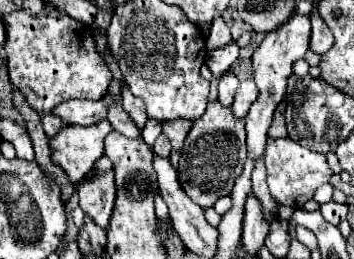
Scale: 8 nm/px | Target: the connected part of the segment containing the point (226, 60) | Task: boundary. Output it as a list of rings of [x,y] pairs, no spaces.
[[[232,40],[232,42],[226,44],[226,46],[220,46],[220,48],[216,48],[216,50],[210,50],[208,56],[206,56],[206,64],[208,64],[208,68],[212,70],[214,76],[220,76],[222,72],[230,70],[230,66],[236,62],[238,54],[240,54],[240,48],[238,48],[238,44]]]

